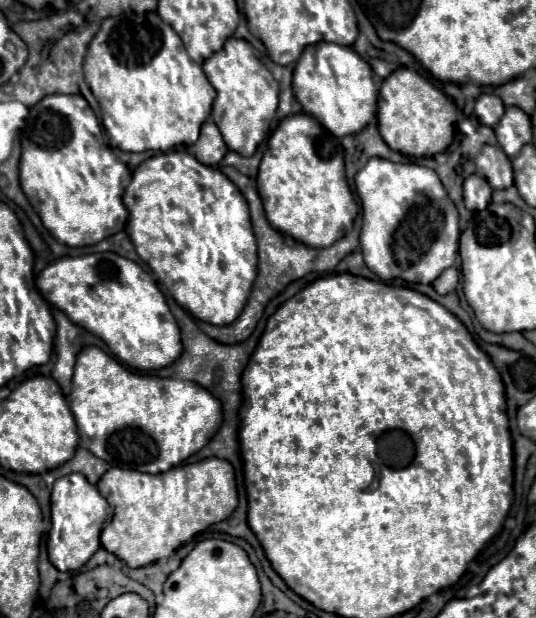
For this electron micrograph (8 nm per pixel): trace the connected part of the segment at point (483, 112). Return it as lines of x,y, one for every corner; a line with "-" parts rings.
482,94
478,100
476,100
476,106
474,106
474,112
476,116
480,118
482,124
486,126
496,126
504,114
504,104
498,96
494,94

